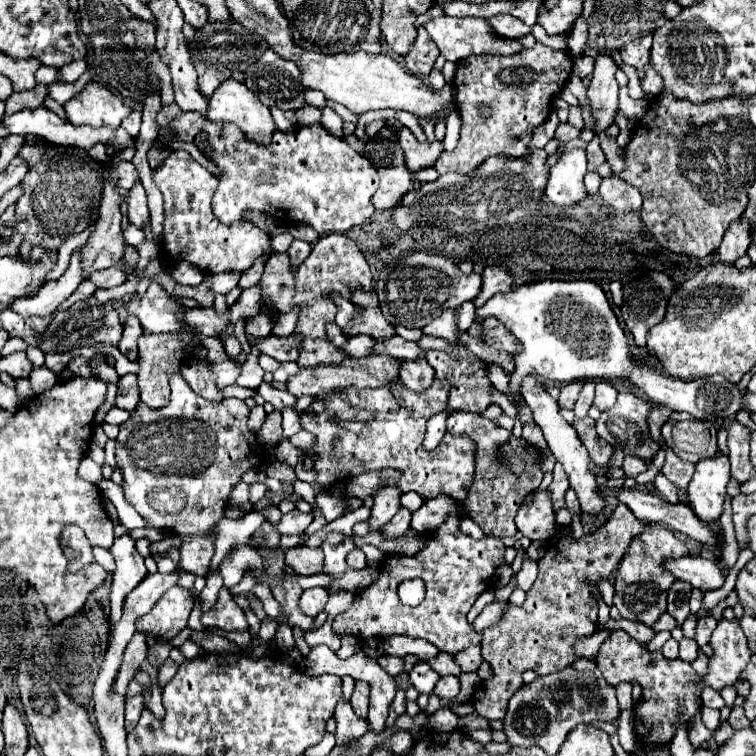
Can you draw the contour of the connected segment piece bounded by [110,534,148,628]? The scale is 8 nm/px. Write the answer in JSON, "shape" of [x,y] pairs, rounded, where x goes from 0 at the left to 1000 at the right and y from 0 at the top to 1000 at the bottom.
{"shape":[[[169,706],[153,712],[146,730],[153,741],[153,754],[148,759],[148,780],[146,780],[146,804],[148,804],[146,828],[151,831],[151,825],[156,825],[156,820],[161,817],[167,788],[193,765],[196,754],[190,749],[190,738],[177,725],[177,714]]]}

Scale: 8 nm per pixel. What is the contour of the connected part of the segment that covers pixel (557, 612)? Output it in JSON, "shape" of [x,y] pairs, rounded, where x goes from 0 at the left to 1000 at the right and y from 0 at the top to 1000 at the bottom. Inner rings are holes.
{"shape":[[[817,667],[807,685],[786,704],[772,706],[765,714],[754,706],[730,714],[712,743],[712,765],[696,783],[693,799],[672,799],[664,820],[638,833],[638,870],[651,881],[653,897],[640,902],[624,921],[624,934],[635,947],[646,952],[667,952],[669,931],[690,907],[690,892],[696,886],[722,894],[741,889],[767,870],[759,862],[759,852],[783,841],[791,820],[791,791],[780,783],[780,778],[791,775],[796,765],[804,765],[815,754],[828,722],[839,706],[849,701],[849,696],[852,690],[844,690],[831,669]]]}

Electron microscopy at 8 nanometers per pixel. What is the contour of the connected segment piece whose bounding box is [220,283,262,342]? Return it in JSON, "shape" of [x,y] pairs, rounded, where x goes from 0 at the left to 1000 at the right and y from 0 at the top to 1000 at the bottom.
{"shape":[[[339,376],[333,381],[321,384],[313,398],[304,406],[304,429],[299,434],[299,439],[294,439],[291,450],[296,452],[304,442],[310,442],[311,427],[315,422],[329,422],[344,413],[343,403],[345,401],[344,376]]]}

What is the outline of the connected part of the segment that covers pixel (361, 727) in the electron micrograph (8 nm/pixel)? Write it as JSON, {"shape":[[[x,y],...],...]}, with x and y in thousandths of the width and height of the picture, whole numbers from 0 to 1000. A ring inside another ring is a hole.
{"shape":[[[458,923],[447,926],[442,950],[447,955],[447,966],[444,966],[444,981],[447,984],[458,981],[463,976],[476,976],[487,966],[487,955],[468,944],[468,939],[463,937],[463,929]]]}

